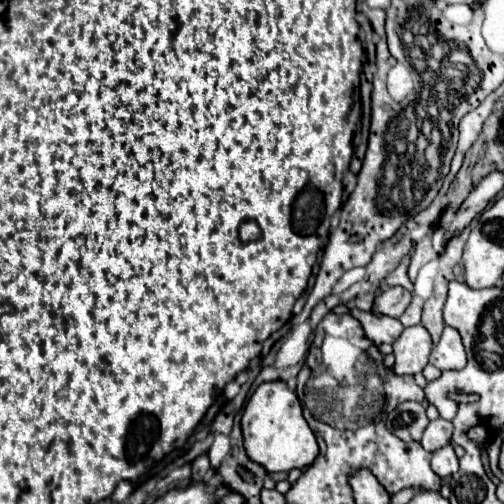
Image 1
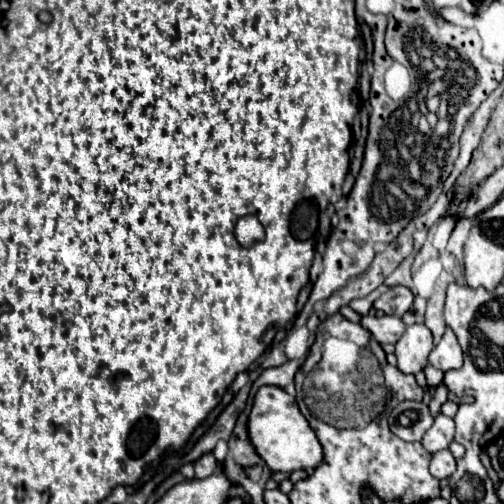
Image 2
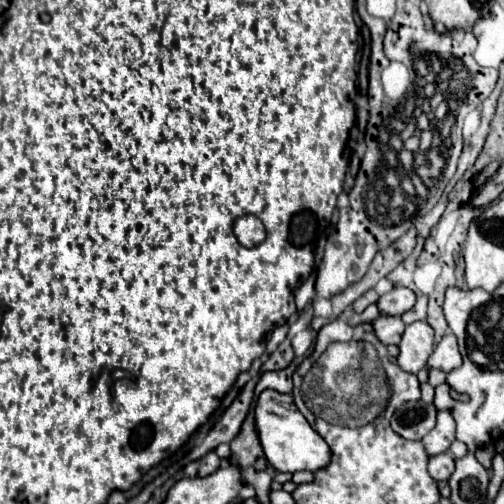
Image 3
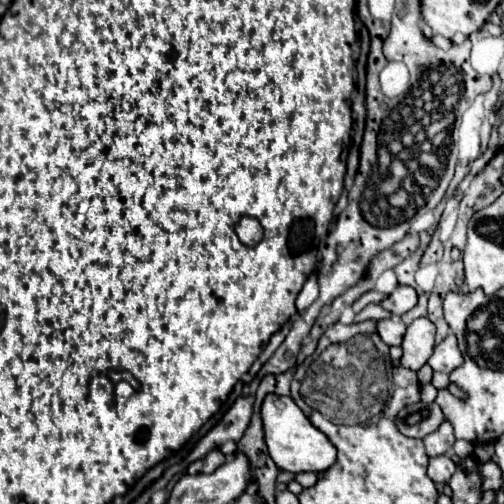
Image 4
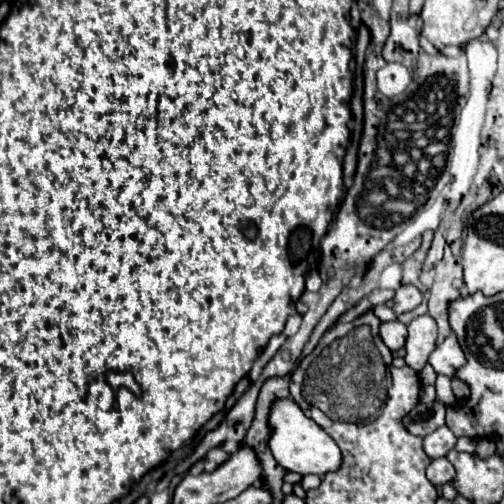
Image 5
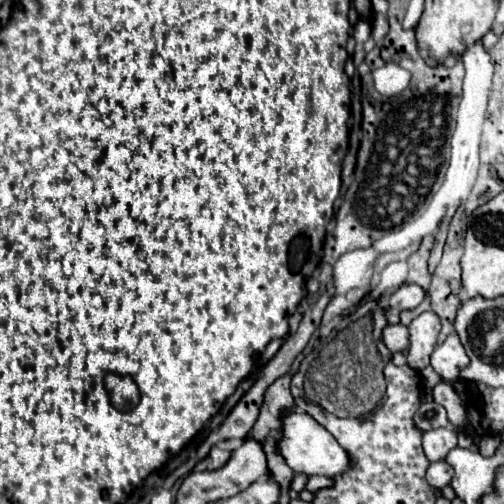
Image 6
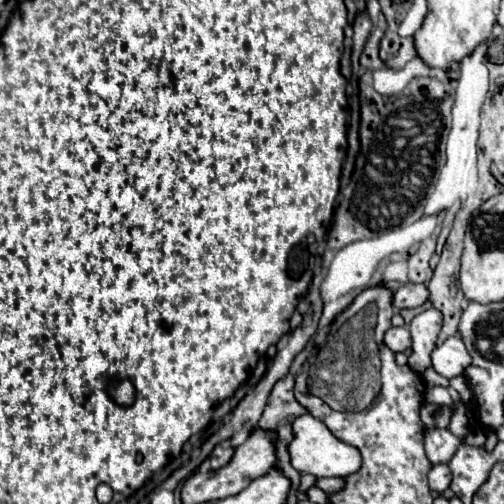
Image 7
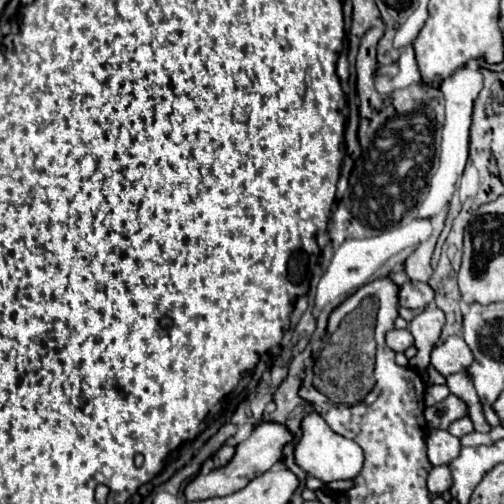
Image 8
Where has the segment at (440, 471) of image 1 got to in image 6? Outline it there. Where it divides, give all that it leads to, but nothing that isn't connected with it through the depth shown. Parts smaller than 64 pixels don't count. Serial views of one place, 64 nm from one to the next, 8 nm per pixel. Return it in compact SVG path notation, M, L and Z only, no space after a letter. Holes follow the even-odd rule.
M446 460L432 462L432 464L428 466L426 480L430 482L430 486L432 486L432 488L442 490L442 488L444 488L444 486L448 486L448 484L450 484L450 480L452 480L452 466L450 466Z

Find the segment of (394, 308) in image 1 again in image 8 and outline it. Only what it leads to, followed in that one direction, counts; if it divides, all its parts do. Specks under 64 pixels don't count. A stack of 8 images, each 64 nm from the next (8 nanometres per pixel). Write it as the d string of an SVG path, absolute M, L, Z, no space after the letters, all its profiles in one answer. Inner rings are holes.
M408 282L400 286L398 304L402 308L426 308L434 298L434 292L424 282Z

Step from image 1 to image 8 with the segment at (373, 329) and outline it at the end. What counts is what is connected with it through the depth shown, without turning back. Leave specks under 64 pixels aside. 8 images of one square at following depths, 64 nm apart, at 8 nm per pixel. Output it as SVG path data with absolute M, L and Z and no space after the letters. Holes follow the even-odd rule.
M394 328L394 330L390 330L388 336L386 336L386 344L388 344L394 352L404 352L408 346L412 346L412 342L414 342L414 338L412 338L410 330L398 330L398 328Z

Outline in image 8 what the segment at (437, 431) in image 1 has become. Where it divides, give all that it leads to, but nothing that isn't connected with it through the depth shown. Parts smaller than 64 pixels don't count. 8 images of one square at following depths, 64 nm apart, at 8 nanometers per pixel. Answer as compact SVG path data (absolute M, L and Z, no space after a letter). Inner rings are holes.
M430 430L426 446L428 446L428 460L432 462L432 466L450 464L462 448L460 440L452 436L448 430Z

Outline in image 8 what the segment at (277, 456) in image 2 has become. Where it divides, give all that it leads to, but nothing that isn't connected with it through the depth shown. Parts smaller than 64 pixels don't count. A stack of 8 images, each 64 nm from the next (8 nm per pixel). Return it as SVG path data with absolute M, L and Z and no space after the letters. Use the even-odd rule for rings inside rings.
M308 414L302 424L302 438L294 446L294 460L296 464L310 476L322 480L322 482L332 482L332 480L350 480L362 470L362 448L352 442L350 438L344 438L322 420L320 414Z

